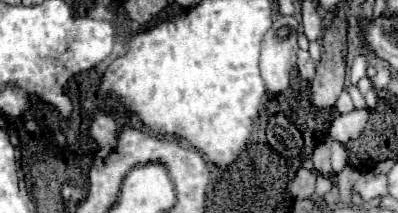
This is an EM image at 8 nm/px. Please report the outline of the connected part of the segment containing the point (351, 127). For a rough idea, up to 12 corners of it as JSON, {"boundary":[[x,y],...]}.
{"boundary":[[368,109],[338,115],[330,135],[340,143],[364,131]]}

